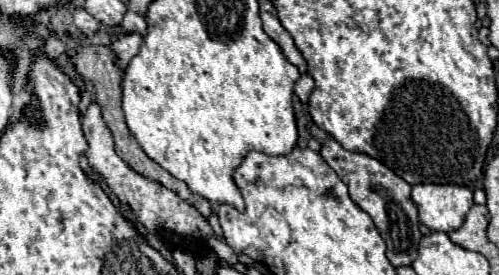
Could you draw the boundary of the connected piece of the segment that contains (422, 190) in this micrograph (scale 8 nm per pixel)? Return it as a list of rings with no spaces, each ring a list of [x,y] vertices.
[[[417,184],[411,198],[419,210],[419,220],[439,232],[457,230],[473,206],[473,190],[459,184]]]

